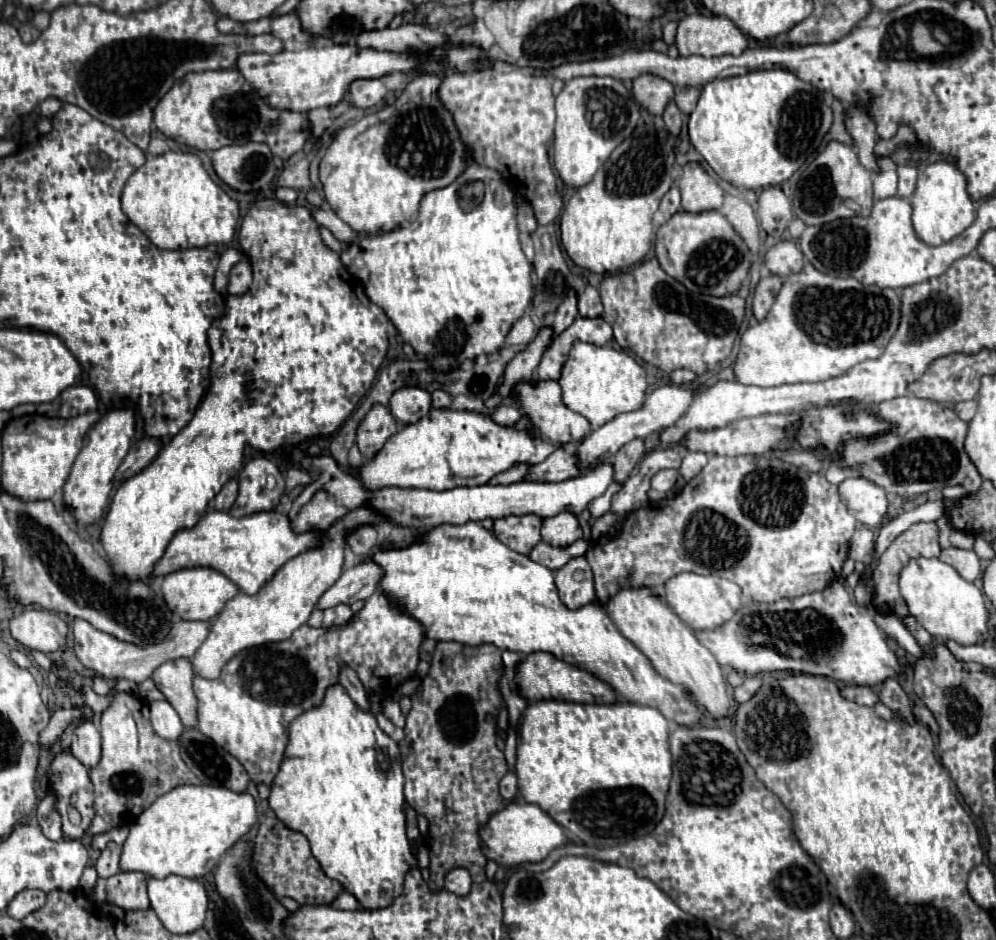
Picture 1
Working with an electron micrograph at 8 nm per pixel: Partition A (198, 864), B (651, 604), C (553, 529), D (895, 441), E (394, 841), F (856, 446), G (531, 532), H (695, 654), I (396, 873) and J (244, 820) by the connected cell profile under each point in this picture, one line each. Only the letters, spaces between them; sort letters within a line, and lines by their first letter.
A J
B H
C
D F
E I
G

